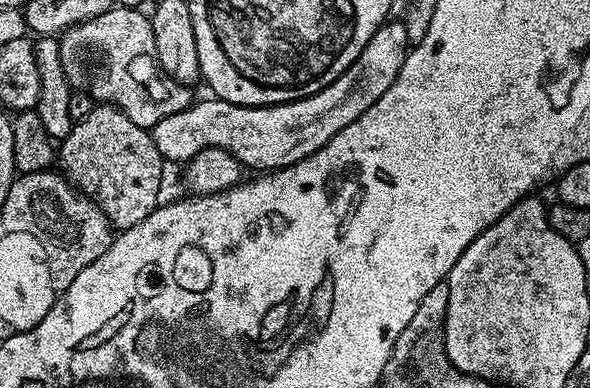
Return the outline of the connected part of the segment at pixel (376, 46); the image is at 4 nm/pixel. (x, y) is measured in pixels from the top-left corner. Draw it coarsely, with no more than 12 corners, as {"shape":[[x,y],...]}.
{"shape":[[381,24],[330,86],[288,104],[197,99],[150,130],[165,161],[245,169],[314,154],[390,90],[410,51]]}

